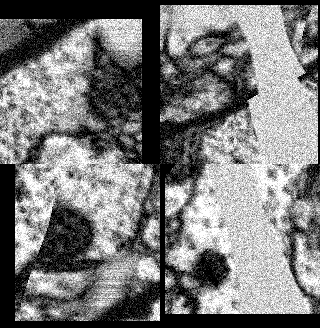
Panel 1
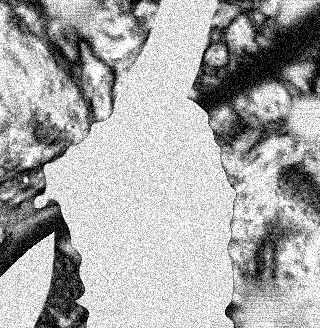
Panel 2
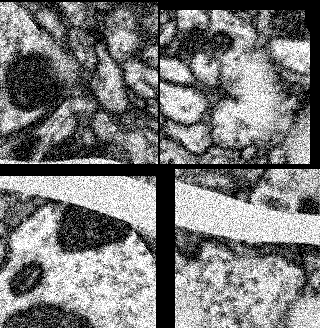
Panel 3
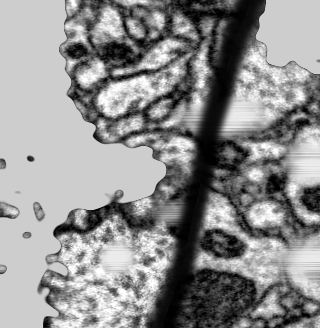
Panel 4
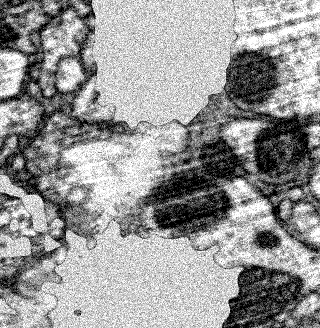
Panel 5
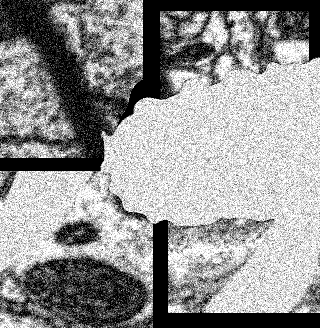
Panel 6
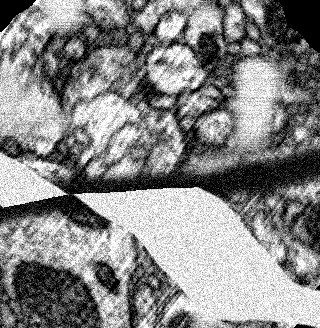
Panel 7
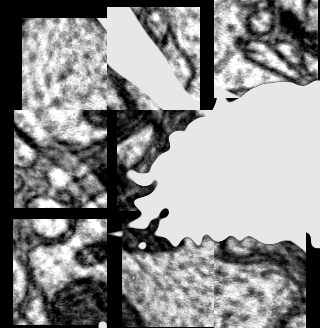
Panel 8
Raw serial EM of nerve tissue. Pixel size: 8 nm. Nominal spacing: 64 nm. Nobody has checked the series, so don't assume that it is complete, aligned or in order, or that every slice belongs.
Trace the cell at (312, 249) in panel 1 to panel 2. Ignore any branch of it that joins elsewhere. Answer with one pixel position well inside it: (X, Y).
(96, 82)

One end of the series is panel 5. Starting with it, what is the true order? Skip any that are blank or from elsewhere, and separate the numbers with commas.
5, 7, 6, 4, 3, 2, 8, 1

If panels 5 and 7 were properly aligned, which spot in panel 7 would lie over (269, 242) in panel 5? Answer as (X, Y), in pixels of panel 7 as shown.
(107, 281)

